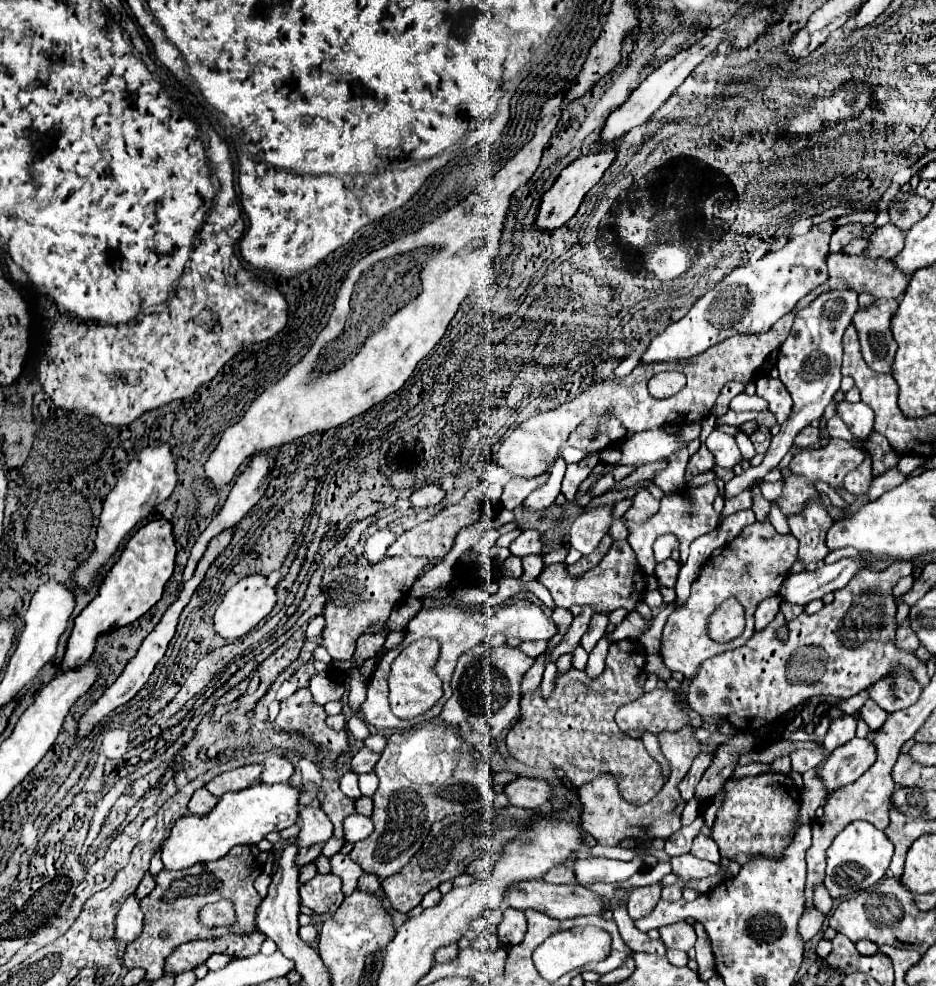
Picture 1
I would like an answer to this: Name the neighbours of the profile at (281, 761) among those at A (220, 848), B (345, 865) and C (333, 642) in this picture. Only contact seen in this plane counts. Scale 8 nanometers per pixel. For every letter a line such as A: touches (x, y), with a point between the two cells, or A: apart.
A: touches (274, 782)
B: apart
C: apart

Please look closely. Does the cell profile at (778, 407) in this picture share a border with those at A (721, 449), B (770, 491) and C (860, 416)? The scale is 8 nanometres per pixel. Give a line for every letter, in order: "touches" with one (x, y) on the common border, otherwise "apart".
A: apart
B: apart
C: apart

